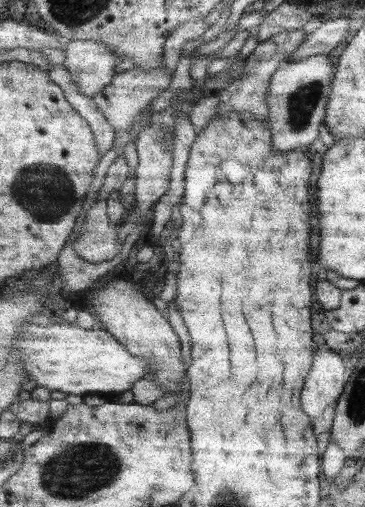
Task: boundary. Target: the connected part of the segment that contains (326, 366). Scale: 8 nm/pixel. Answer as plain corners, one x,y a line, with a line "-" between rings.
321,346
318,348
317,360
307,377
307,384
303,393
303,410
306,410
312,419
319,418
327,408
338,406
338,402
345,392
345,384
347,384
347,364
343,362
343,358
339,358
337,352
333,352
329,346

